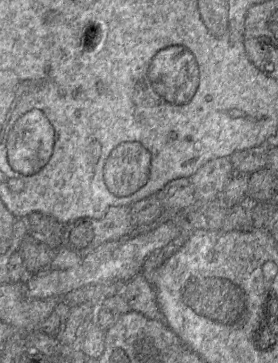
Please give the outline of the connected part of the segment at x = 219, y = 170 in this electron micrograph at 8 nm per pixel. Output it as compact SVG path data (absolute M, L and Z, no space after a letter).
M218 157L208 161L190 176L196 202L211 202L218 198L233 173L229 157Z

